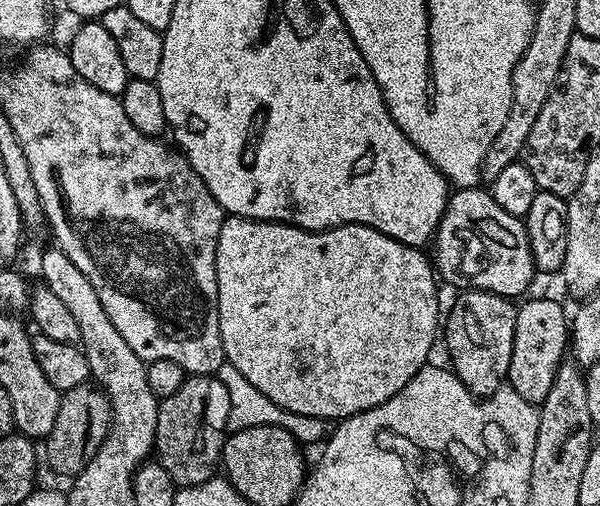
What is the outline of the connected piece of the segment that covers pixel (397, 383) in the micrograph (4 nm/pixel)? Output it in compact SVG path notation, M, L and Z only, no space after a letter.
M225 216L218 231L216 244L216 278L218 279L218 331L224 348L224 360L238 367L266 399L274 399L278 407L298 415L314 415L332 423L337 419L353 417L367 409L386 403L422 368L429 364L432 344L438 341L438 330L442 325L440 297L436 294L437 274L431 260L423 257L414 245L398 243L382 231L374 231L365 225L339 225L336 229L313 231L300 229L297 225L285 225L279 221L252 221L249 217Z

